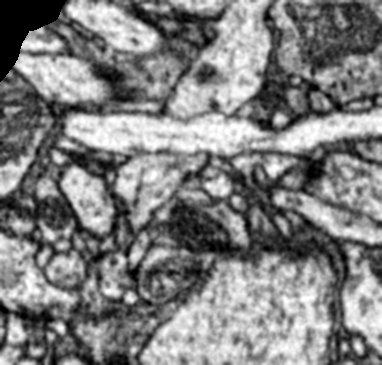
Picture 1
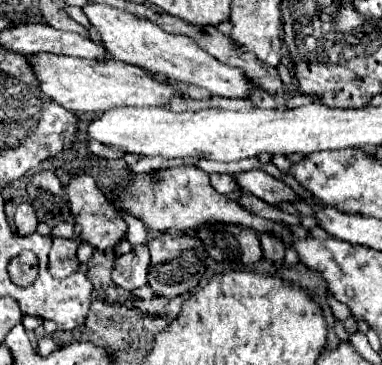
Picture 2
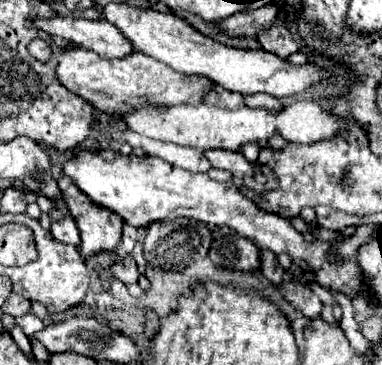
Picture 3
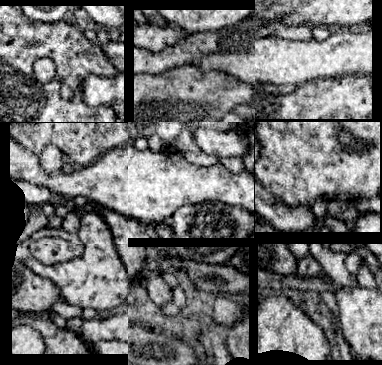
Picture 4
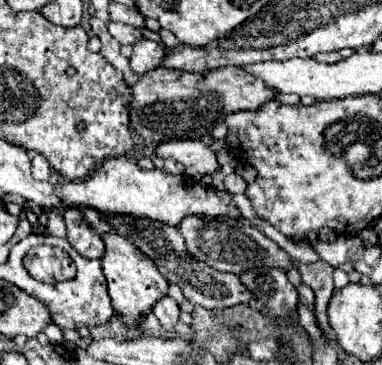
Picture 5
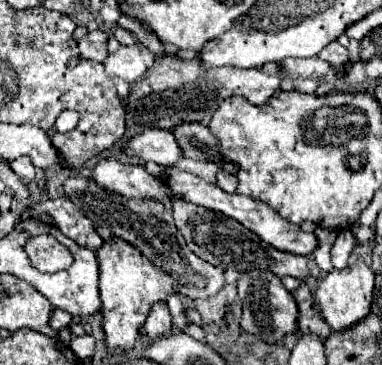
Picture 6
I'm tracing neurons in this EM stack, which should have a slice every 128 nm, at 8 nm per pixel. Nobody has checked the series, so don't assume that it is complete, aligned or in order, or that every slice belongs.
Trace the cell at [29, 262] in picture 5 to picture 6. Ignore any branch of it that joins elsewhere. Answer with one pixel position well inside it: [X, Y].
[47, 253]

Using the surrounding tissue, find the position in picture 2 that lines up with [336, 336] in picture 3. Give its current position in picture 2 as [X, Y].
[352, 336]

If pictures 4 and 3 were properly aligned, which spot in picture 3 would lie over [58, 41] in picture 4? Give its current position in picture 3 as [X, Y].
[57, 24]

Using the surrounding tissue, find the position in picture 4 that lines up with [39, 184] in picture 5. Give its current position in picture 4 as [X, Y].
[49, 173]

